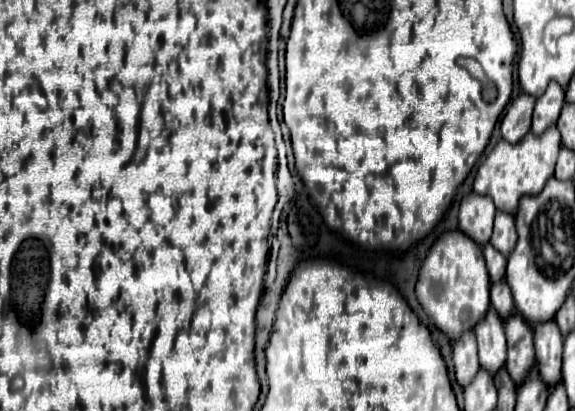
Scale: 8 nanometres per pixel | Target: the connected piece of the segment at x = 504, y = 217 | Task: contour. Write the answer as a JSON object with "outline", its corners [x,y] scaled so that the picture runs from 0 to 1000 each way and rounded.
{"outline":[[[863,516],[859,569],[852,579],[852,594],[859,603],[866,603],[866,613],[883,623],[894,608],[897,584],[901,584],[901,574],[897,574],[897,550],[894,550],[894,526],[887,526],[880,516]]]}

